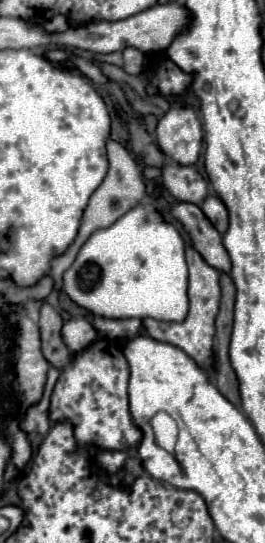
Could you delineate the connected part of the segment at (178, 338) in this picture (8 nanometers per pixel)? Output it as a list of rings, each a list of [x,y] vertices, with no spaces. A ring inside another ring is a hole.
[[[186,239],[186,261],[190,269],[190,287],[188,287],[188,297],[190,297],[190,311],[188,317],[182,323],[166,323],[166,321],[156,321],[156,319],[144,319],[144,333],[156,341],[164,341],[170,345],[180,347],[186,351],[188,357],[192,357],[202,369],[206,369],[210,375],[214,375],[214,319],[218,313],[218,303],[220,303],[220,283],[218,283],[218,271],[210,267],[196,249]]]

